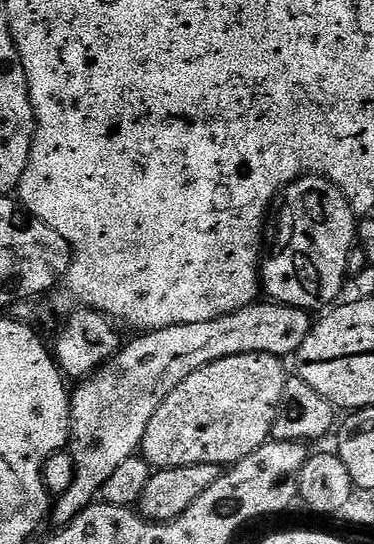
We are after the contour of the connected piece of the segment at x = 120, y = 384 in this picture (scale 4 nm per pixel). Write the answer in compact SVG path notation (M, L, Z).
M256 303L246 305L243 309L238 309L232 313L221 315L217 319L209 319L205 323L181 323L177 327L165 327L164 329L153 329L150 331L140 332L133 341L127 345L124 344L119 352L107 361L103 362L90 377L82 378L78 382L79 385L70 394L71 398L71 439L69 442L69 452L73 463L75 464L75 478L69 487L69 491L58 494L57 500L53 505L53 521L55 517L56 526L62 527L70 523L74 517L83 509L88 509L90 505L100 496L105 479L109 479L109 475L113 475L113 471L117 471L117 467L121 467L121 463L125 463L125 459L136 456L140 452L143 444L143 436L145 435L145 427L149 427L149 419L153 419L153 415L157 415L157 407L161 407L161 403L165 403L165 399L169 399L169 395L173 391L177 391L177 387L181 387L181 383L185 383L185 379L189 379L189 375L193 375L193 371L201 371L201 367L205 367L209 363L217 363L221 359L229 359L233 355L253 355L254 353L264 353L265 355L273 355L280 359L287 359L294 356L294 353L300 349L301 343L308 337L308 331L313 324L312 316L303 309L293 308L290 305L280 305L278 303L271 304Z

